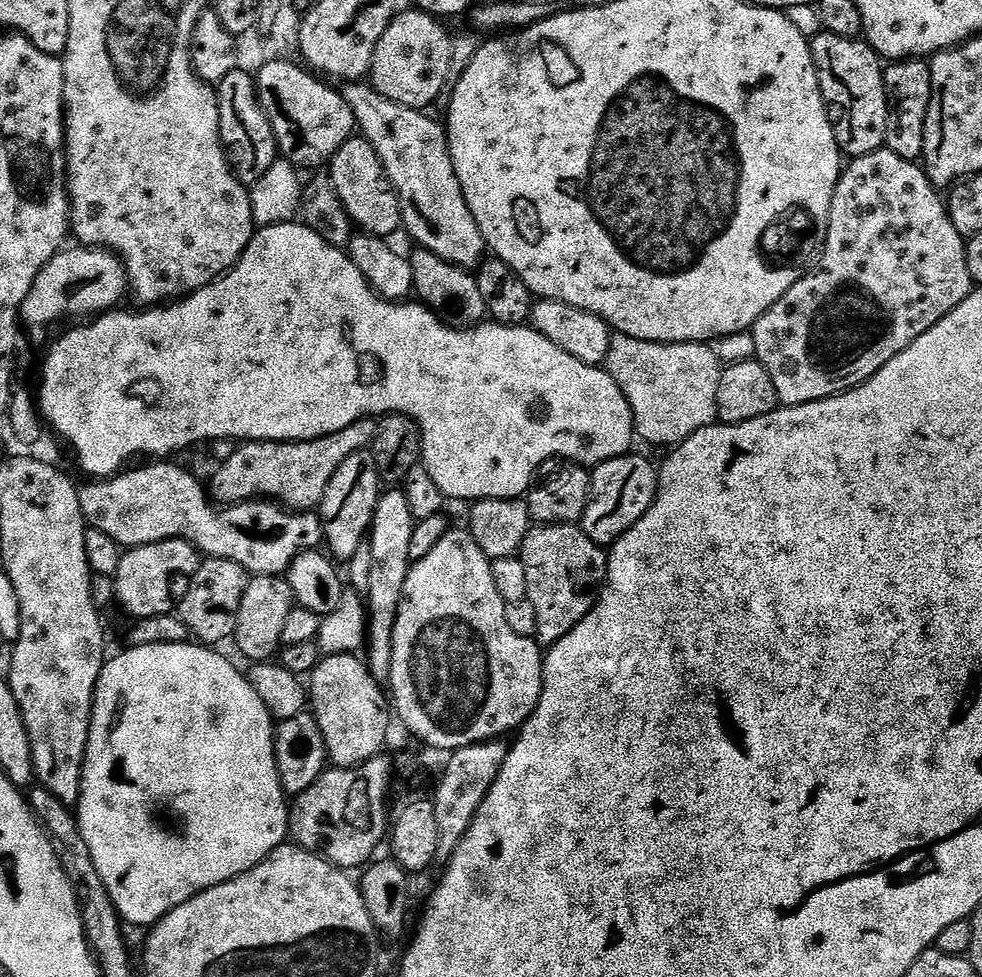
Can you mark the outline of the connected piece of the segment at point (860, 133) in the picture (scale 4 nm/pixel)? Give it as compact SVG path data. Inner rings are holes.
M823 30L811 37L810 43L820 89L841 153L855 158L880 151L885 147L884 139L888 133L888 95L881 57L863 38L838 38L838 34Z

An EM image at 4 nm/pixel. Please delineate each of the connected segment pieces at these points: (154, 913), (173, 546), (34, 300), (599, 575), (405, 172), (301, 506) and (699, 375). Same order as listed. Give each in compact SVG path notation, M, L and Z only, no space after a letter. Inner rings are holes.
M199 642L137 648L128 646L125 649L125 652L118 653L113 660L111 657L105 663L98 678L96 697L92 703L90 738L84 755L78 823L82 838L86 838L86 846L90 846L90 858L94 858L94 866L98 866L98 874L102 874L102 882L106 882L106 890L120 911L121 921L128 926L137 924L147 929L157 924L170 910L182 906L182 902L258 866L279 844L285 843L290 836L290 800L276 765L274 719L266 702L259 697L243 671L239 672L220 650Z
M163 540L157 544L147 544L137 548L127 549L118 562L115 574L116 604L124 607L124 612L132 616L133 621L154 618L158 614L173 611L172 583L179 576L190 578L198 570L201 553L197 552L193 544L184 540Z
M68 246L57 252L50 262L46 262L38 278L34 278L34 286L30 286L22 309L22 320L27 327L29 324L32 328L48 328L59 320L76 322L81 318L95 318L115 309L119 305L116 303L129 295L124 263L113 252L105 252L103 248L75 247Z
M545 524L529 528L518 560L524 563L524 588L536 615L534 639L541 646L557 644L596 605L601 587L608 579L608 552L595 544L583 527Z
M345 81L339 89L354 113L357 131L374 146L399 196L403 231L408 231L419 247L438 254L438 258L459 268L475 269L485 259L486 245L454 173L447 129L421 109L391 102L369 83Z
M365 418L338 434L317 440L257 440L241 443L236 452L230 454L230 458L226 458L213 474L211 499L221 506L263 498L297 512L319 509L326 494L326 486L330 486L330 478L334 478L338 466L342 466L350 454L365 451L371 445L376 425L375 419Z
M616 332L610 342L606 361L606 371L618 382L618 390L626 398L632 411L632 426L637 437L648 444L668 444L675 446L690 438L698 430L717 423L718 382L722 371L722 361L716 356L715 347L707 343L699 344L659 344L630 338Z

